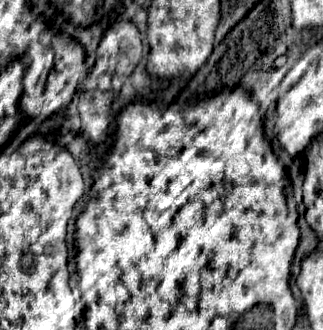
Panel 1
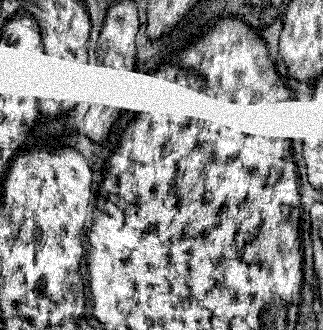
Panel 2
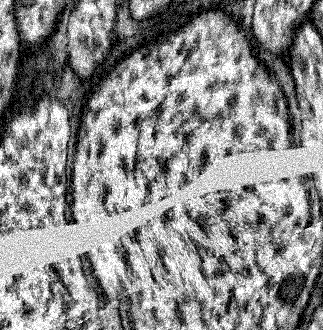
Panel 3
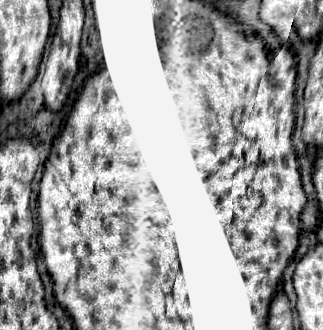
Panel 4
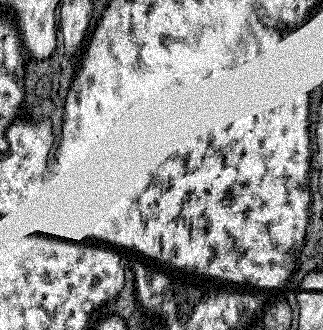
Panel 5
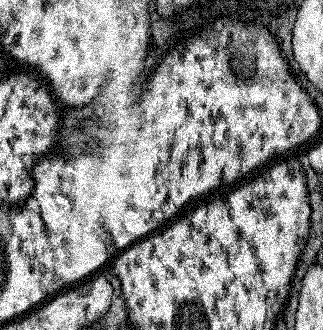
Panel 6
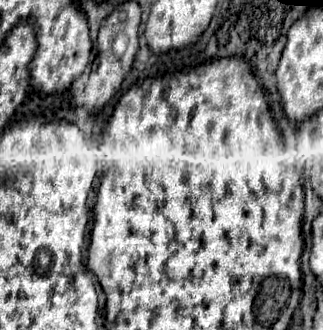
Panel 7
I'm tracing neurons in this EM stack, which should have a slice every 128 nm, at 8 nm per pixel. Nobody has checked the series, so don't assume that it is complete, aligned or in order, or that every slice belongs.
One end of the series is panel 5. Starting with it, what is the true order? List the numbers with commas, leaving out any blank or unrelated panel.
5, 6, 4, 3, 2, 7, 1

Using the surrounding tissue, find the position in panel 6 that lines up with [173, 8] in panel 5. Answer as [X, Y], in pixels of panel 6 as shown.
[214, 43]

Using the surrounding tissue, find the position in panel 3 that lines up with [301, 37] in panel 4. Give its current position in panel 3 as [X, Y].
[271, 41]

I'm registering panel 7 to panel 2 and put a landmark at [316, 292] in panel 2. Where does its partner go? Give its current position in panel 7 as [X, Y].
[314, 272]

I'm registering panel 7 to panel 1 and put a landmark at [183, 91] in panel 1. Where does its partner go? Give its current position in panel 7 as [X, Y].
[181, 69]

